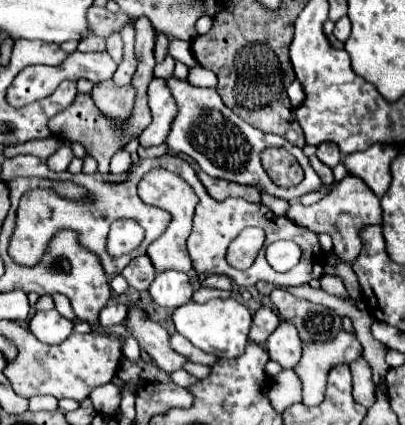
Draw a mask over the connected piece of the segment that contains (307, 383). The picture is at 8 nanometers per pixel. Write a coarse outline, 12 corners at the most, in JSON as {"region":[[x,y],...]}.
{"region":[[355,334],[305,344],[297,364],[303,404],[317,406],[327,372],[361,356]]}

